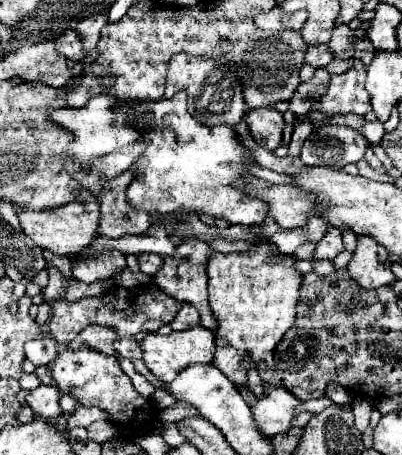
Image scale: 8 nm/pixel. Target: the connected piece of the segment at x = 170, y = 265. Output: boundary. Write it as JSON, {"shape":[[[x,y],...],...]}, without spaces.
{"shape":[[[182,240],[178,252],[174,256],[162,256],[162,268],[154,274],[154,282],[158,284],[158,288],[162,288],[166,294],[174,296],[176,300],[180,302],[186,302],[186,304],[192,304],[196,306],[196,310],[200,312],[200,324],[208,330],[216,330],[216,320],[212,316],[212,310],[210,310],[210,304],[208,304],[208,276],[206,276],[206,262],[202,264],[200,260],[208,260],[210,254],[214,250],[204,242],[204,240]]]}

